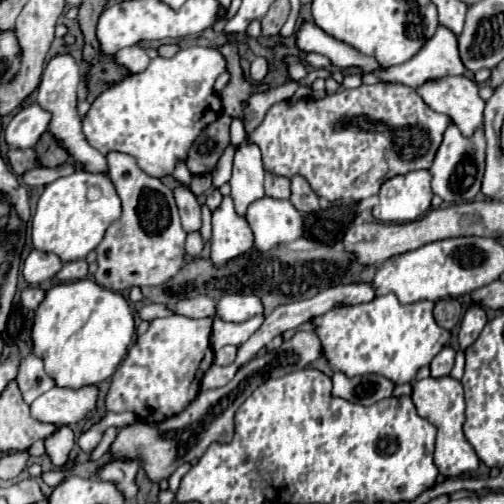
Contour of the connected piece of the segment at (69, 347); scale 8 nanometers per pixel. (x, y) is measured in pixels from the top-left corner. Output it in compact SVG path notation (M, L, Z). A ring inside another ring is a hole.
M81 279L71 283L59 283L53 289L47 291L45 301L35 311L35 323L33 323L33 353L39 355L45 363L45 371L55 379L57 387L69 387L69 389L81 389L85 385L99 385L107 377L111 377L121 363L121 359L127 353L127 345L131 343L135 335L133 325L133 313L127 301L101 285L97 285L93 279Z

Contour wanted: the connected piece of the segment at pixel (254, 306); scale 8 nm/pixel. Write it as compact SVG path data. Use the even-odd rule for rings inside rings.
M223 295L215 307L215 317L233 323L247 321L259 313L263 313L263 305L255 295Z

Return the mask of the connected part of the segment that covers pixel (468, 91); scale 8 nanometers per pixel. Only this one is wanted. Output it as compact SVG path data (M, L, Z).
M465 75L445 77L439 81L425 83L417 89L423 101L453 119L463 135L473 135L483 127L485 101L477 93L477 83Z

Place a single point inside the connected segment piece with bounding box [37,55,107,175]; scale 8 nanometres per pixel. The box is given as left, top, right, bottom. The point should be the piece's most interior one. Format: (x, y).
(57, 93)

